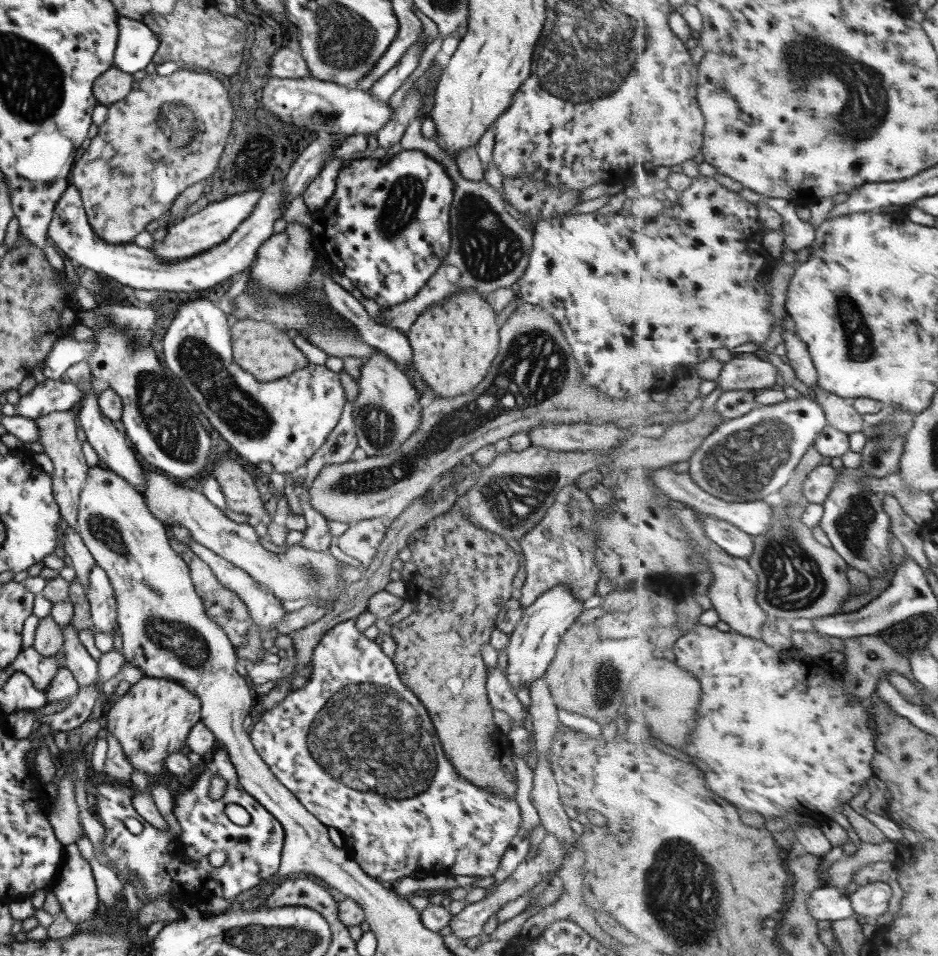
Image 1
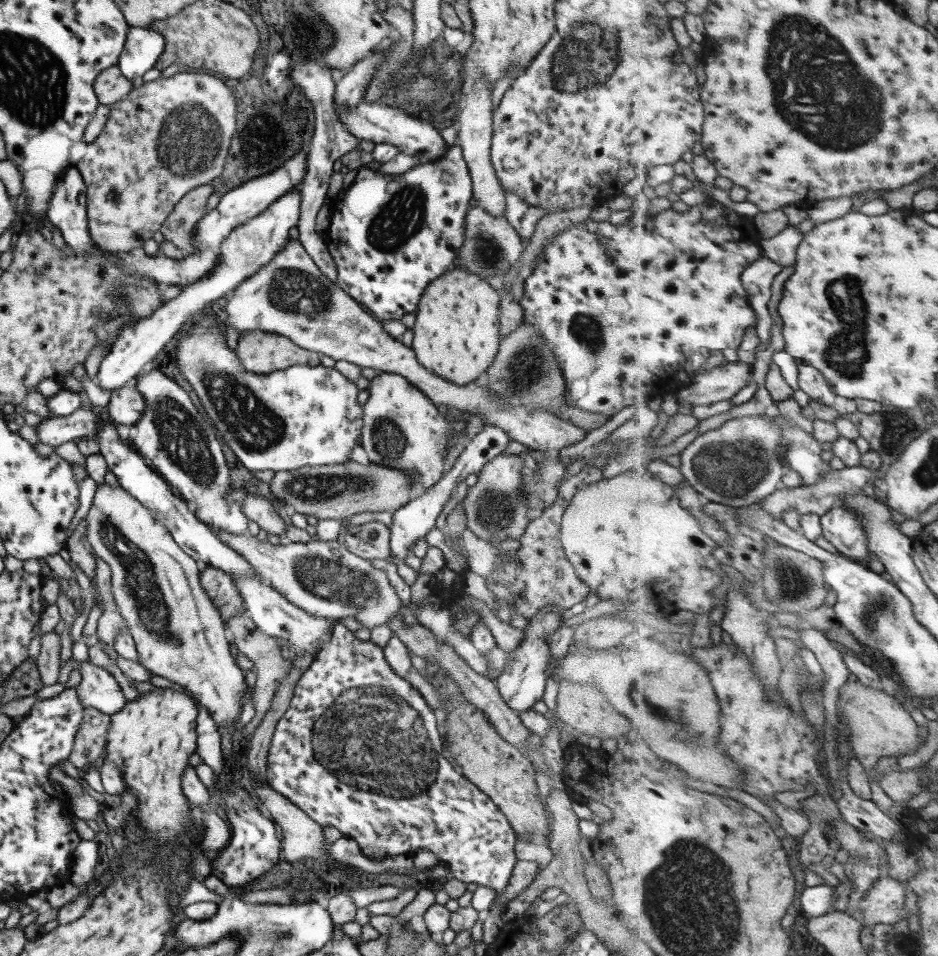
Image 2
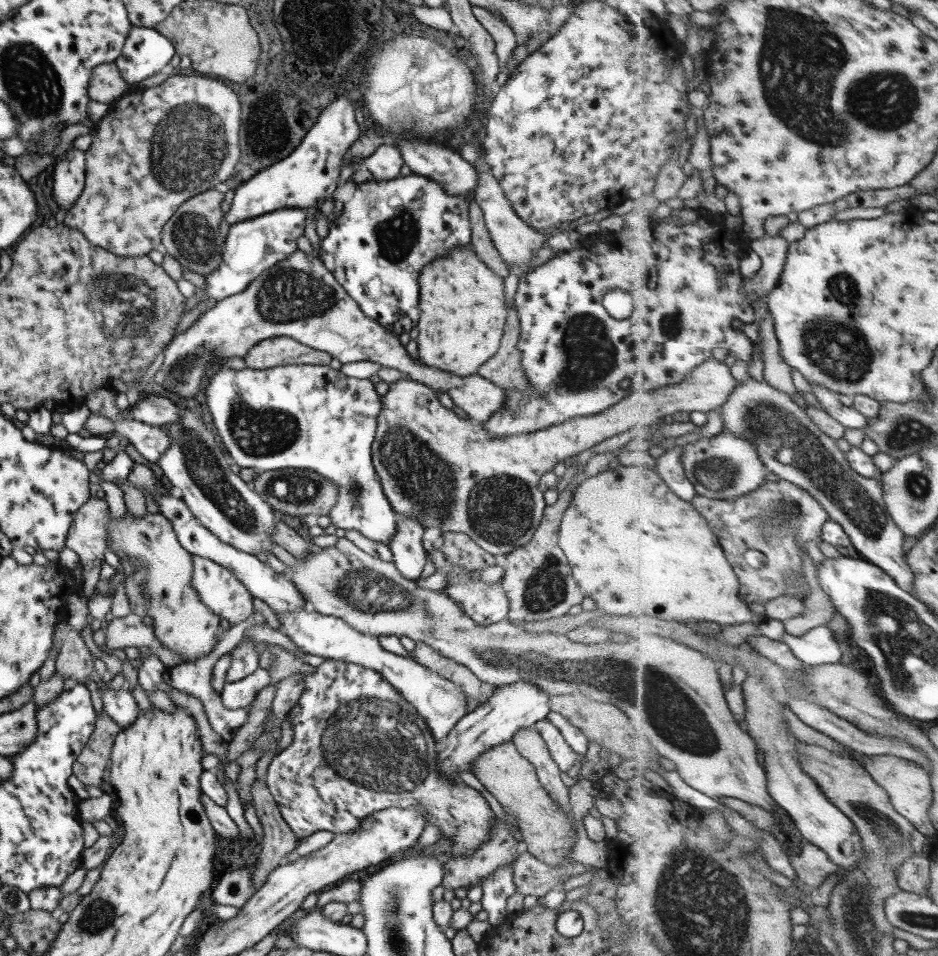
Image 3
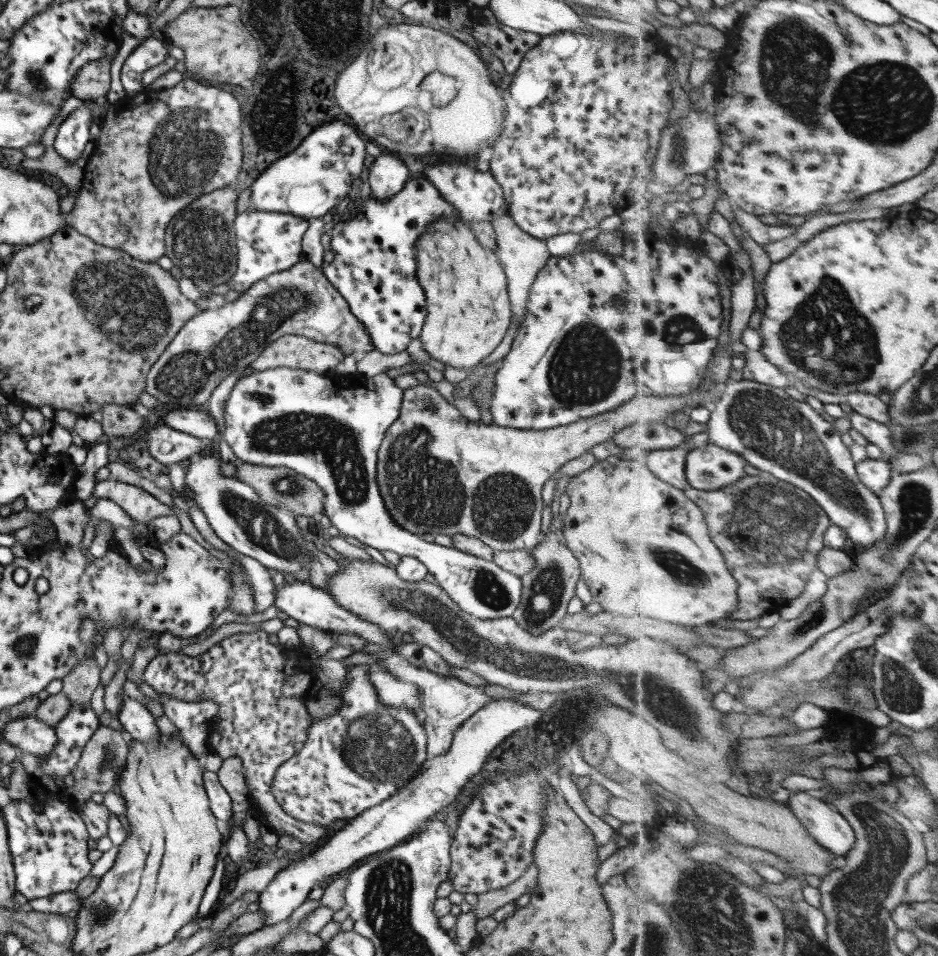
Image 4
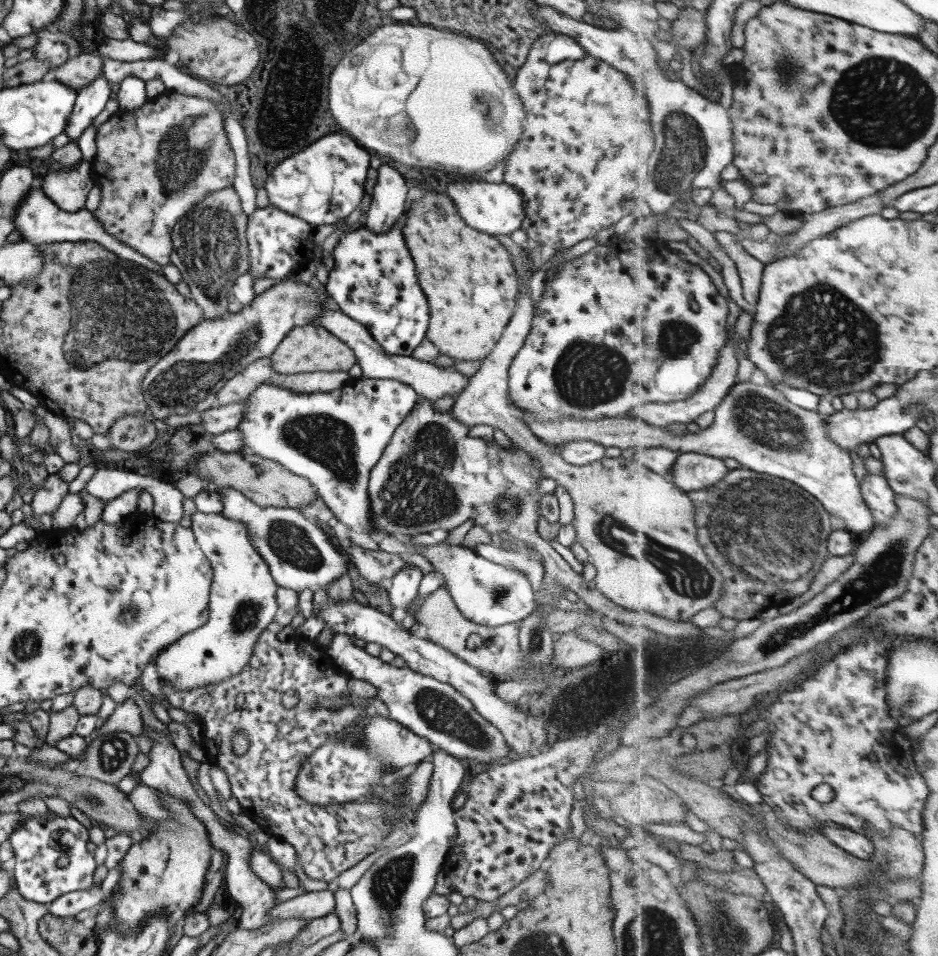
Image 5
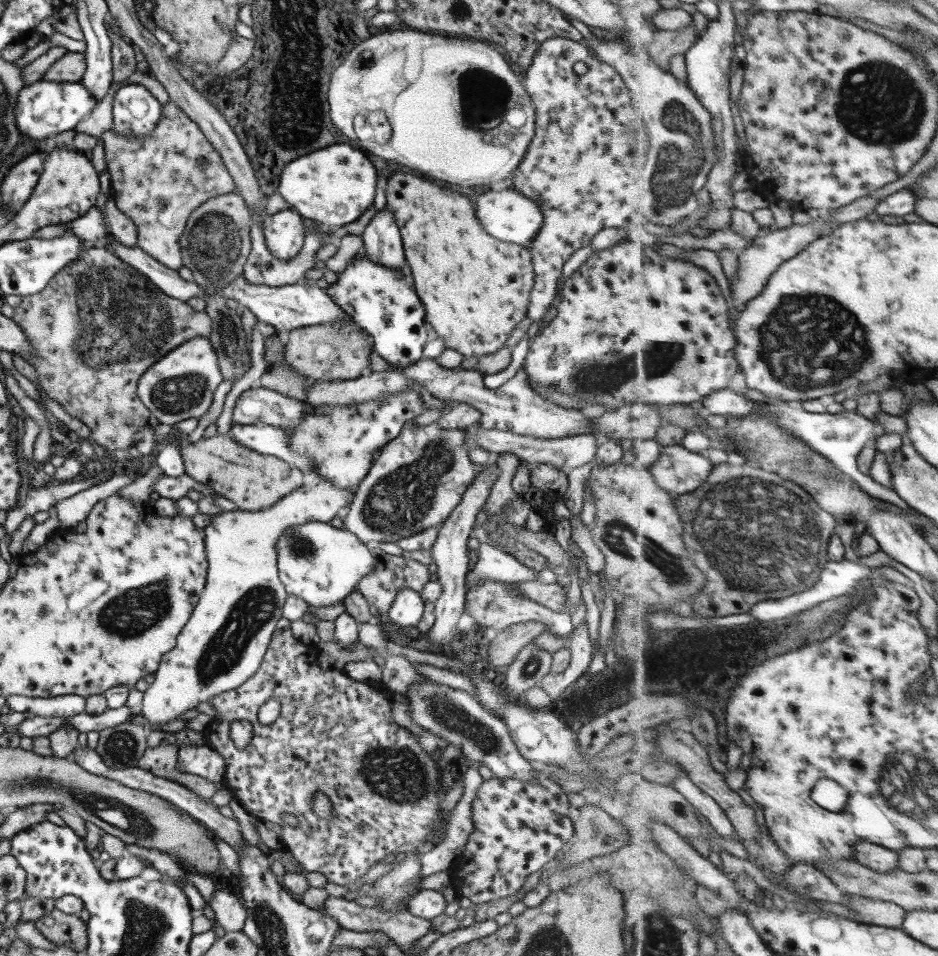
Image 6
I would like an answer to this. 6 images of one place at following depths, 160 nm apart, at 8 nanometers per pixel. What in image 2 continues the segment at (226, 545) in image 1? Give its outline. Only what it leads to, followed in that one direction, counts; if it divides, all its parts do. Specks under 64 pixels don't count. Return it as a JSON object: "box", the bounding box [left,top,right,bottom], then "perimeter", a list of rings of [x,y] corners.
{"box":[210,527,399,630],"perimeter":[[[215,527],[210,528],[210,531],[223,544],[247,560],[256,572],[256,576],[265,585],[270,586],[291,604],[298,606],[313,617],[337,621],[353,617],[361,624],[361,628],[370,630],[375,626],[387,626],[395,618],[395,614],[399,614],[399,598],[389,586],[387,573],[381,569],[375,569],[369,564],[369,560],[355,556],[336,540],[310,540],[305,543],[282,541],[281,544],[275,545],[259,540],[257,535],[251,535],[248,530],[238,535],[220,531]]]}

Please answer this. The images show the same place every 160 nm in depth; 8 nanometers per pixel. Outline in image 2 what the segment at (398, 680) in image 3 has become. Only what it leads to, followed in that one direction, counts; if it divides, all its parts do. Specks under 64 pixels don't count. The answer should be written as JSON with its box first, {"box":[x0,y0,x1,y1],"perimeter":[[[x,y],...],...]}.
{"box":[230,575,336,654],"perimeter":[[[230,575],[230,579],[244,602],[246,616],[263,634],[268,637],[282,638],[287,641],[287,645],[301,653],[307,651],[315,654],[329,640],[331,629],[335,626],[336,620],[316,618],[307,614],[257,577]]]}

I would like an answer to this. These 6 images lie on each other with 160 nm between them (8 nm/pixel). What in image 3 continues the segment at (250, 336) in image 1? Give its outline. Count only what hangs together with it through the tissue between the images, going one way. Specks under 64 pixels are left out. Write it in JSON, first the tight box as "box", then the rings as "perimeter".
{"box":[243,337,330,370],"perimeter":[[[288,337],[261,340],[243,356],[245,368],[264,370],[280,365],[307,364],[329,365],[330,355],[303,347],[298,341]]]}

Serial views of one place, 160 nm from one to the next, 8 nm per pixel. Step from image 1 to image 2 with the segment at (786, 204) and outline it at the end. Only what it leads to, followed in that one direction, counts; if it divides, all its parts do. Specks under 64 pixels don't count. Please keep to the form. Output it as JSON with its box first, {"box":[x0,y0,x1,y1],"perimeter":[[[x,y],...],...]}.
{"box":[760,225,804,266],"perimeter":[[[789,225],[773,238],[764,239],[760,244],[762,256],[781,266],[796,264],[798,248],[803,242],[804,234],[798,225]]]}

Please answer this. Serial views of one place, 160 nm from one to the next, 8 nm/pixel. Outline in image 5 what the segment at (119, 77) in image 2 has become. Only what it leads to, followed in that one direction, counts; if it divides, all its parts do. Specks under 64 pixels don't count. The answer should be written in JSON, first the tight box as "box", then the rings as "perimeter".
{"box":[48,52,102,90],"perimeter":[[[81,52],[68,58],[61,66],[51,69],[48,77],[72,88],[81,90],[102,74],[102,58],[93,53]]]}

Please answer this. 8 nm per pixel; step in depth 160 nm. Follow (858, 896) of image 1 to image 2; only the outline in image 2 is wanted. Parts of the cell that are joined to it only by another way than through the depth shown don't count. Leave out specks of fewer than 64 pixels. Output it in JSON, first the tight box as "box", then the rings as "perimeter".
{"box":[863,877,907,924],"perimeter":[[[891,877],[879,878],[863,897],[864,924],[895,924],[899,918],[906,920],[907,892],[904,886]]]}

